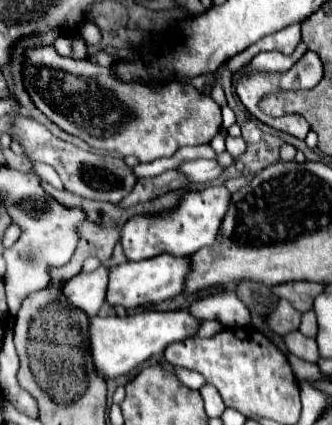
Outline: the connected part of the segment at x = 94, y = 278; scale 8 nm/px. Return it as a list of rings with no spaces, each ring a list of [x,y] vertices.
[[[100,266],[90,274],[74,276],[64,286],[62,294],[70,306],[82,310],[88,316],[98,316],[98,310],[102,308],[106,296],[106,282],[108,282],[106,268]]]

